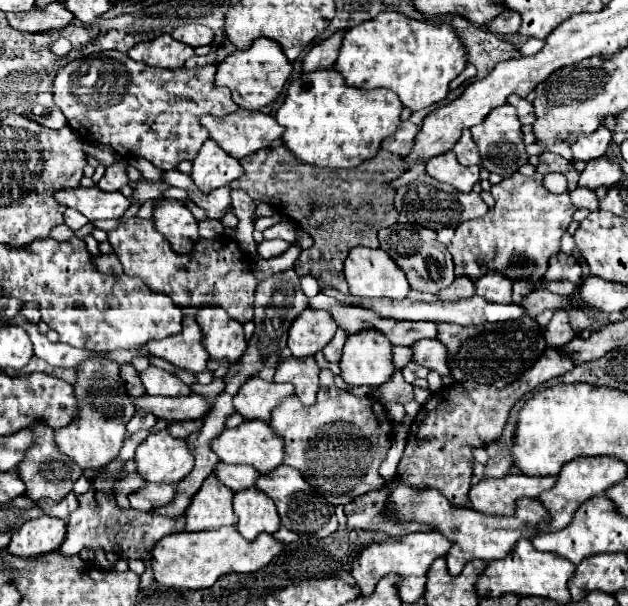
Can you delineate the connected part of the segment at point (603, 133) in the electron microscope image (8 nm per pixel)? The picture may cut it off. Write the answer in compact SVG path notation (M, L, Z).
M601 126L593 134L579 136L577 142L571 144L573 158L581 160L581 162L589 162L589 160L601 158L601 156L605 156L605 150L607 150L609 142L611 142L611 132L605 126Z

